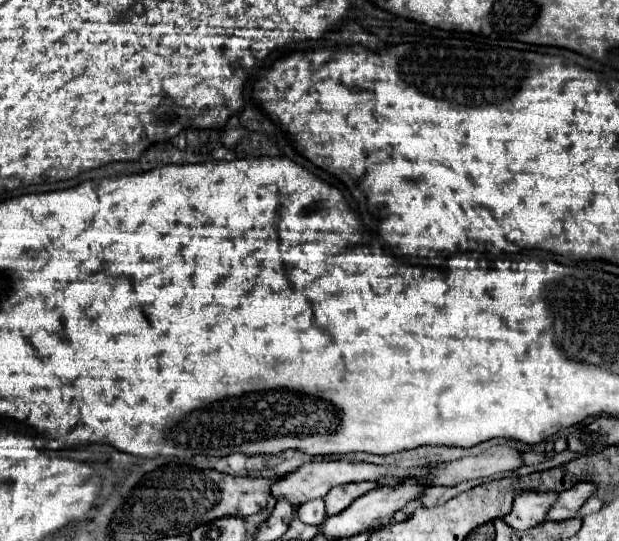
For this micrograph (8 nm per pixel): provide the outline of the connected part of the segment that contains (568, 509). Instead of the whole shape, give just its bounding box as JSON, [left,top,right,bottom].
[547,481,597,521]

